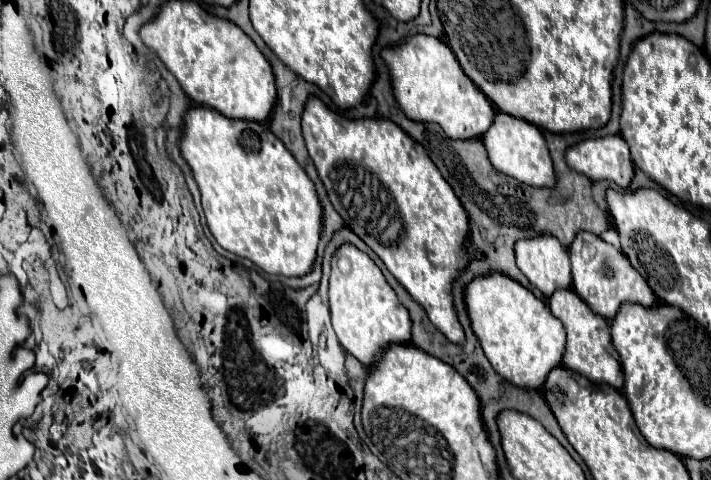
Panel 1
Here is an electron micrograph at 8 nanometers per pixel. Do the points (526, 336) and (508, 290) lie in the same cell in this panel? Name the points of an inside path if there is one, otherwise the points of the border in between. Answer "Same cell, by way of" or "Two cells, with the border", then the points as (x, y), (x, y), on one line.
Same cell, by way of (522, 335)

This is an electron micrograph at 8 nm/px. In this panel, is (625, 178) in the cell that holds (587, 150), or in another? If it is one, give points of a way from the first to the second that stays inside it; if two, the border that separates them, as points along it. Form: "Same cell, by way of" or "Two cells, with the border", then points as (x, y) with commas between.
Same cell, by way of (594, 157), (619, 181)

